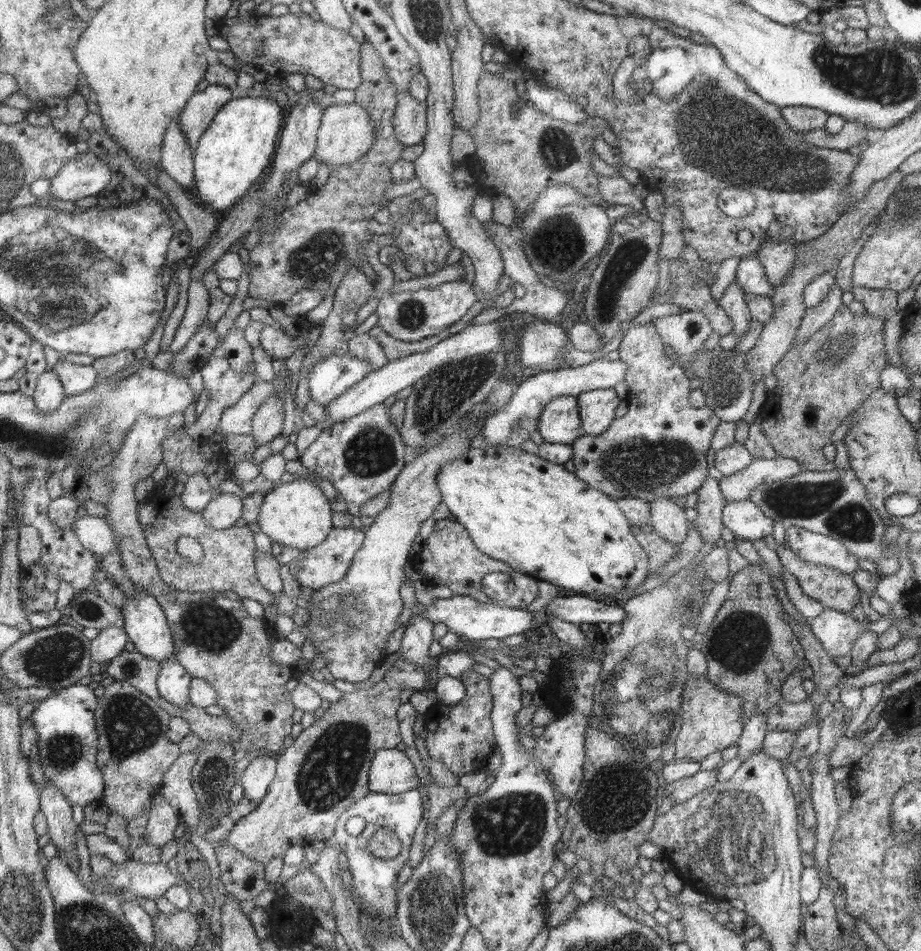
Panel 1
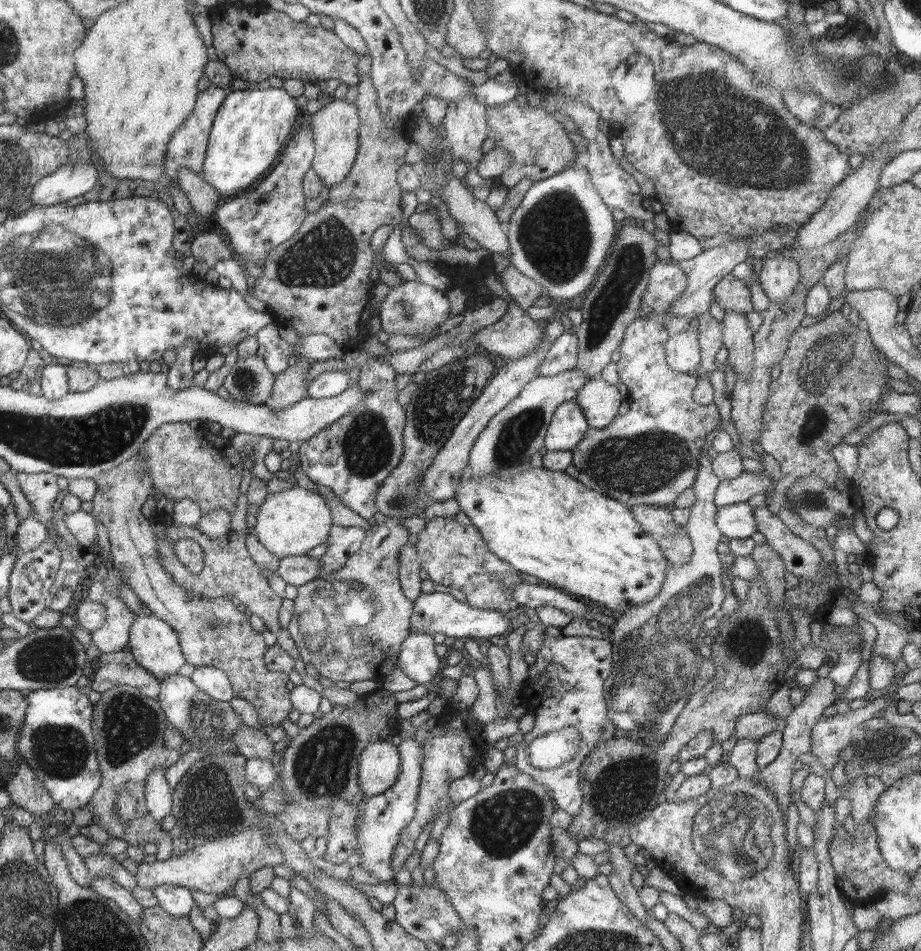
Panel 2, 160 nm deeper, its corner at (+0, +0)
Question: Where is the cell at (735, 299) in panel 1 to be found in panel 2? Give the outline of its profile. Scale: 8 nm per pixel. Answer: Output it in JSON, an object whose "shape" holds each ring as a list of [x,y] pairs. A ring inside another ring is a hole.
{"shape":[[[726,312],[723,318],[723,346],[728,349],[727,362],[734,372],[747,378],[753,369],[754,333],[742,312]]]}

